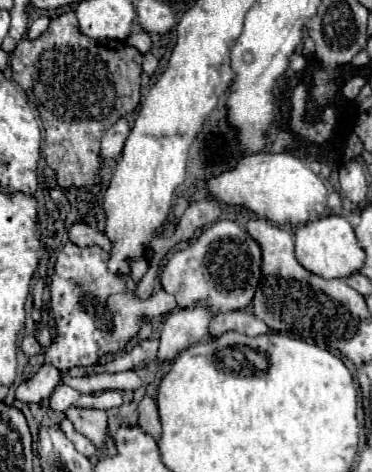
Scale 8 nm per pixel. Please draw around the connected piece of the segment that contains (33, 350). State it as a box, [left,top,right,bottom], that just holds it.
[20,335,42,357]

